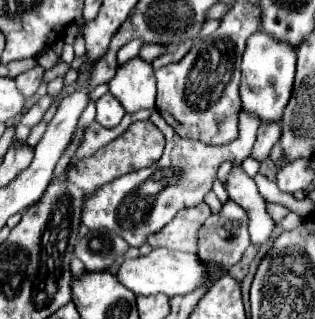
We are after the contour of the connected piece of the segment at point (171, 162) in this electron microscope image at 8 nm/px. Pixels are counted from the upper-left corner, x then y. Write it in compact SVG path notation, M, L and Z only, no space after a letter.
M140 110L136 114L126 114L116 128L104 128L98 122L92 122L86 128L84 142L76 150L72 160L88 158L108 140L114 140L116 136L120 136L120 132L124 132L136 120L150 120L158 128L162 128L162 134L166 136L166 152L156 164L144 170L136 170L126 176L120 176L112 184L106 184L96 194L92 194L84 204L82 224L86 224L90 230L94 228L112 230L118 236L122 236L130 246L140 248L148 240L148 236L164 228L176 216L178 210L188 208L188 206L198 206L204 200L204 196L212 190L214 176L224 160L230 160L232 164L240 164L244 158L250 156L260 120L256 120L256 116L252 116L250 112L240 112L238 140L232 144L224 144L224 146L208 146L208 144L200 144L198 140L188 140L188 138L178 136L174 128L168 126L166 120L156 110Z

